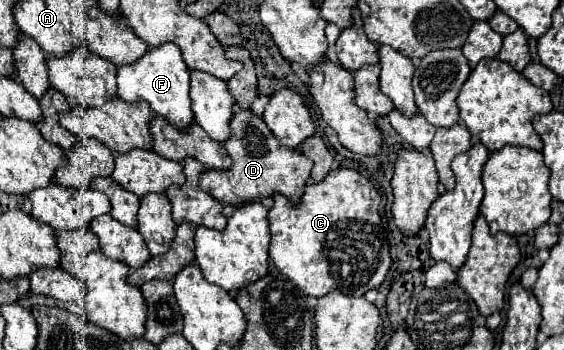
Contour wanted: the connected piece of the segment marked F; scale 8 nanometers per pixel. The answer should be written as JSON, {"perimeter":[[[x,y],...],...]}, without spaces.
{"perimeter":[[[173,42],[149,48],[139,60],[117,66],[117,96],[125,102],[149,102],[153,112],[169,118],[177,128],[187,128],[193,122],[189,102],[189,68],[181,58],[181,50],[177,50]]]}

